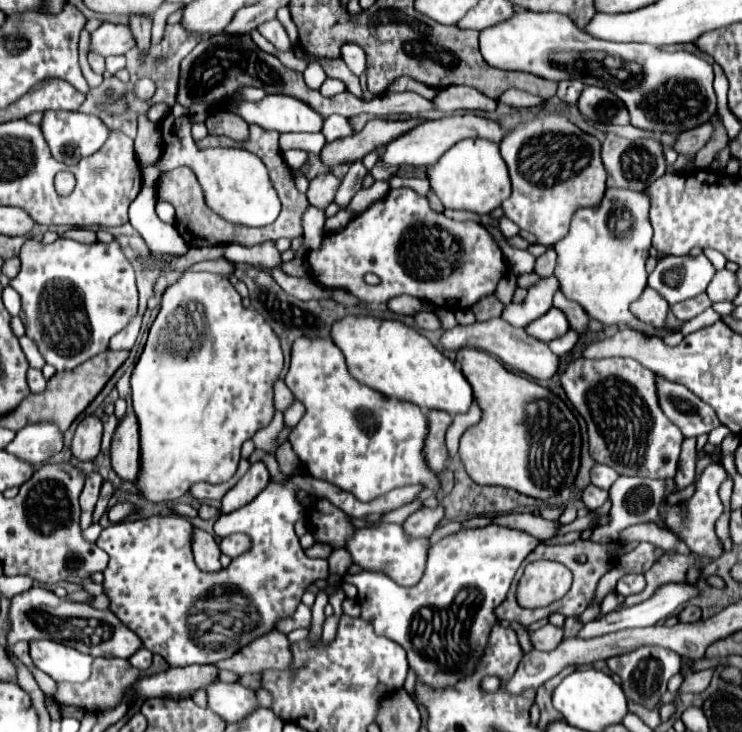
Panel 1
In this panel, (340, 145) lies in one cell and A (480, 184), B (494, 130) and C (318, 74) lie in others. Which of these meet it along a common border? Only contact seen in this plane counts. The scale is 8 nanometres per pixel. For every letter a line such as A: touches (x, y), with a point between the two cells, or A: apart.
A: apart
B: touches (404, 132)
C: apart

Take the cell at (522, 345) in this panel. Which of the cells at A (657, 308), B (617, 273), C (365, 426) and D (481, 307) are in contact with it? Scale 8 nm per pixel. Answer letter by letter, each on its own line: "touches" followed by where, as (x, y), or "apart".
A: apart
B: apart
C: apart
D: touches (487, 320)

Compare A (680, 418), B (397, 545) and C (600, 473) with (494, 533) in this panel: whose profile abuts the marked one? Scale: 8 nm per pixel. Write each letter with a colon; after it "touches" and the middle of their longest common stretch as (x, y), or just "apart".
A: apart
B: touches (394, 580)
C: apart

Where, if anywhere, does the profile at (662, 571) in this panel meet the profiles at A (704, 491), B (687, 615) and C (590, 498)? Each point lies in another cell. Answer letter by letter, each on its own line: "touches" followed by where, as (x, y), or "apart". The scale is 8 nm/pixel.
A: touches (702, 554)
B: apart
C: apart

